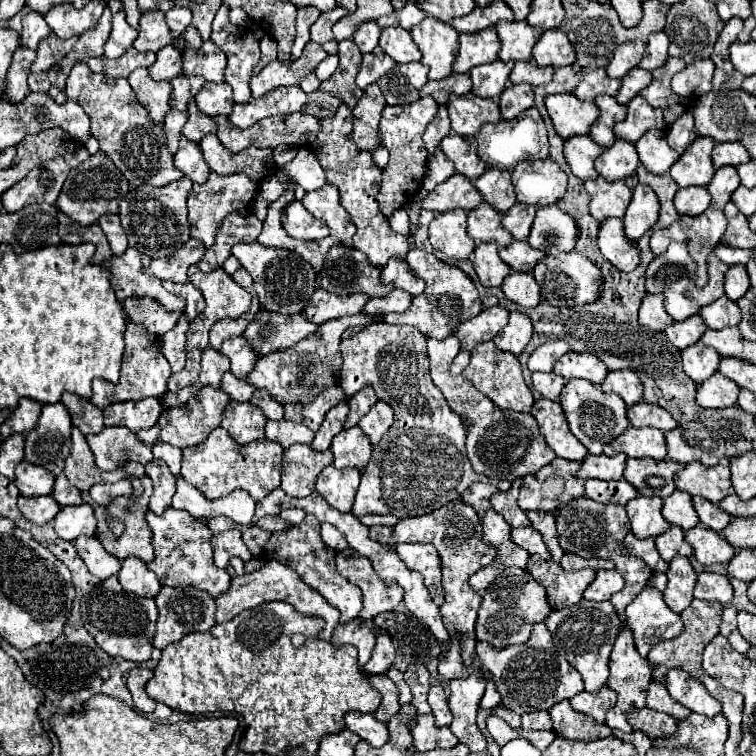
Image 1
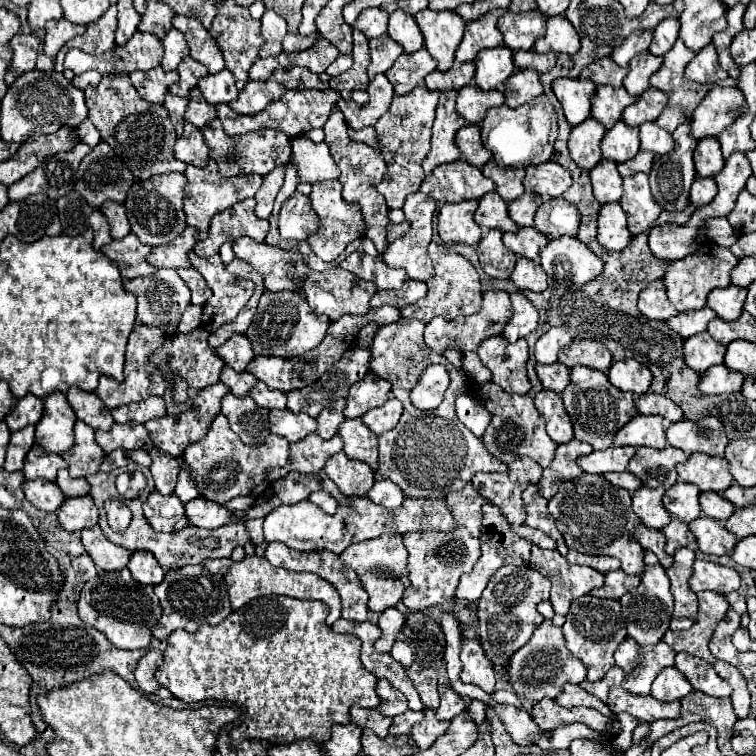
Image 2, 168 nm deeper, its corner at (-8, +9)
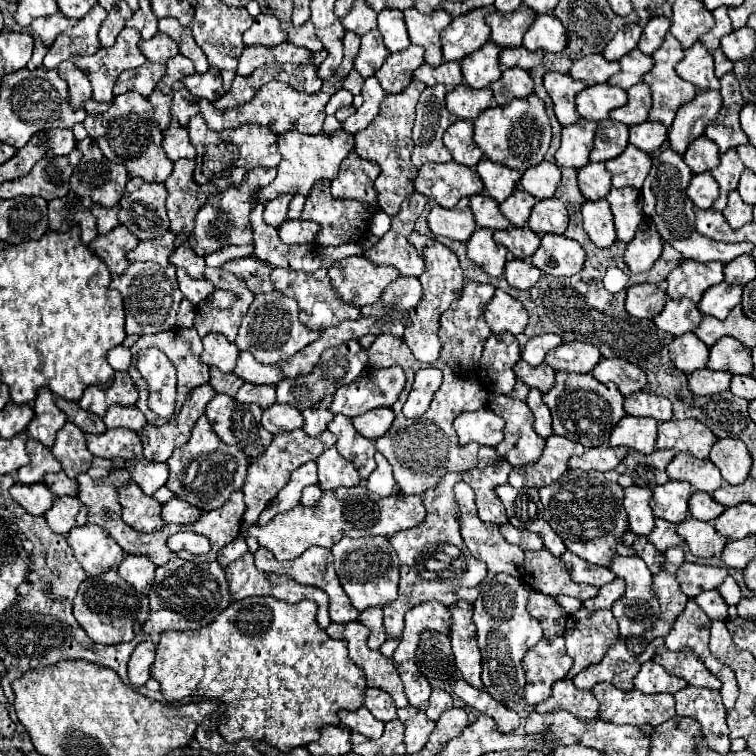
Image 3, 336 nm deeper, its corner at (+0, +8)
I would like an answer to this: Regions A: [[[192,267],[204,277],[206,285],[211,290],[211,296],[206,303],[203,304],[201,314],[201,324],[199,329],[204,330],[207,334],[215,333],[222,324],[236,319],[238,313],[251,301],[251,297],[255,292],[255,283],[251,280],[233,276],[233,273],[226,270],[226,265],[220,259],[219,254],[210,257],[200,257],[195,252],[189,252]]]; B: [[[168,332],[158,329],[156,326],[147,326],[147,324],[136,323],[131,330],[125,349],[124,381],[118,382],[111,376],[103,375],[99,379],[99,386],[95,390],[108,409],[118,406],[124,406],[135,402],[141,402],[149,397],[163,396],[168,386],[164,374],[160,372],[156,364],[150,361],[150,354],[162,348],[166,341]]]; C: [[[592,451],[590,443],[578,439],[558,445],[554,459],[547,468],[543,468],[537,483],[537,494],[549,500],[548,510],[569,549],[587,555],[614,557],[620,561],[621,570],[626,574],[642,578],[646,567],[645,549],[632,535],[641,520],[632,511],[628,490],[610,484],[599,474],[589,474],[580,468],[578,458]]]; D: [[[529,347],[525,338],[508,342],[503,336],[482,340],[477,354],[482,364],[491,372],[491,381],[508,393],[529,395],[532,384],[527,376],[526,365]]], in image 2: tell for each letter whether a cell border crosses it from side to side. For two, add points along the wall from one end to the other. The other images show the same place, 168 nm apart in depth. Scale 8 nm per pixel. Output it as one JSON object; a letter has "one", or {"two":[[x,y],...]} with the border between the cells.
{"A":"one","B":"one","C":{"two":[[583,473],[574,479],[565,481],[549,501]]},"D":"one"}

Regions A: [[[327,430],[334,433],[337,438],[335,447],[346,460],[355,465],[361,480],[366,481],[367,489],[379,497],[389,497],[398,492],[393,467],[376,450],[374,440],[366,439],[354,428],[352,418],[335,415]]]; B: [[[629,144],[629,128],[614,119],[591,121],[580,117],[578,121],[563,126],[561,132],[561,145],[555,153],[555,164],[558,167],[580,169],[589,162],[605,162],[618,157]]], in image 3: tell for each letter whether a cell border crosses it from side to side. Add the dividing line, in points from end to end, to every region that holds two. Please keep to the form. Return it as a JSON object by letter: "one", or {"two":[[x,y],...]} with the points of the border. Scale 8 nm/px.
{"A":{"two":[[377,451],[374,454],[375,469],[367,477],[367,480]]},"B":{"two":[[598,122],[588,154],[589,161]]}}

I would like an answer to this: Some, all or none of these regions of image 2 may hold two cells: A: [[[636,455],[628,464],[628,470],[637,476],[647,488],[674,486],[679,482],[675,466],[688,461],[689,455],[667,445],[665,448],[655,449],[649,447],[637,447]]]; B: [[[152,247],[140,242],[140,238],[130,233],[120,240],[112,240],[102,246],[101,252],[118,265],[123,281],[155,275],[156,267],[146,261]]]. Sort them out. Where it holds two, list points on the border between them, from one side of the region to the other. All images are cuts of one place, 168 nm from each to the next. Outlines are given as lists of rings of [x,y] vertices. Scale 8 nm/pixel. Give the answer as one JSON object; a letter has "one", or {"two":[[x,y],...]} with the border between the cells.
{"A":"one","B":"one"}

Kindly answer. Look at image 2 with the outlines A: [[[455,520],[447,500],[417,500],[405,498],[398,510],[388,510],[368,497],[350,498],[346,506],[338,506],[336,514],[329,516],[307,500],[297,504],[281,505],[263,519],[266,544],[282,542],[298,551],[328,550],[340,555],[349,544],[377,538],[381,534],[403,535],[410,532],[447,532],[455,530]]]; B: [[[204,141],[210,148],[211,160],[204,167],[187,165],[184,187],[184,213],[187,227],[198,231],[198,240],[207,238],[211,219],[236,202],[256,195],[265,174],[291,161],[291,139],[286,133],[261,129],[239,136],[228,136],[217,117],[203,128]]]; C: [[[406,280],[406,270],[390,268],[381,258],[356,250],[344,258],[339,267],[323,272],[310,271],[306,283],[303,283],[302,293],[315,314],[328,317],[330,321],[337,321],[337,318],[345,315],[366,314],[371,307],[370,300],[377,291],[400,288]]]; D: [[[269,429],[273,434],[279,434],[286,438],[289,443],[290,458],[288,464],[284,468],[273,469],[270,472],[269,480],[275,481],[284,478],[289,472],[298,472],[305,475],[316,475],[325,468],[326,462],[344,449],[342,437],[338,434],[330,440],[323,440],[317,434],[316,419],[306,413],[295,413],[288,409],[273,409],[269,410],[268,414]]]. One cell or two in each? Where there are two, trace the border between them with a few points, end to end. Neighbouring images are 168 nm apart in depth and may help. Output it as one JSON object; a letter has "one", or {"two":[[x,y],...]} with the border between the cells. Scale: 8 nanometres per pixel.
{"A":"one","B":{"two":[[211,159],[217,165],[219,172],[224,176],[254,172],[261,176]]},"C":{"two":[[338,267],[362,279],[371,281],[377,290]]},"D":{"two":[[316,433],[308,433],[298,441],[289,443]]}}

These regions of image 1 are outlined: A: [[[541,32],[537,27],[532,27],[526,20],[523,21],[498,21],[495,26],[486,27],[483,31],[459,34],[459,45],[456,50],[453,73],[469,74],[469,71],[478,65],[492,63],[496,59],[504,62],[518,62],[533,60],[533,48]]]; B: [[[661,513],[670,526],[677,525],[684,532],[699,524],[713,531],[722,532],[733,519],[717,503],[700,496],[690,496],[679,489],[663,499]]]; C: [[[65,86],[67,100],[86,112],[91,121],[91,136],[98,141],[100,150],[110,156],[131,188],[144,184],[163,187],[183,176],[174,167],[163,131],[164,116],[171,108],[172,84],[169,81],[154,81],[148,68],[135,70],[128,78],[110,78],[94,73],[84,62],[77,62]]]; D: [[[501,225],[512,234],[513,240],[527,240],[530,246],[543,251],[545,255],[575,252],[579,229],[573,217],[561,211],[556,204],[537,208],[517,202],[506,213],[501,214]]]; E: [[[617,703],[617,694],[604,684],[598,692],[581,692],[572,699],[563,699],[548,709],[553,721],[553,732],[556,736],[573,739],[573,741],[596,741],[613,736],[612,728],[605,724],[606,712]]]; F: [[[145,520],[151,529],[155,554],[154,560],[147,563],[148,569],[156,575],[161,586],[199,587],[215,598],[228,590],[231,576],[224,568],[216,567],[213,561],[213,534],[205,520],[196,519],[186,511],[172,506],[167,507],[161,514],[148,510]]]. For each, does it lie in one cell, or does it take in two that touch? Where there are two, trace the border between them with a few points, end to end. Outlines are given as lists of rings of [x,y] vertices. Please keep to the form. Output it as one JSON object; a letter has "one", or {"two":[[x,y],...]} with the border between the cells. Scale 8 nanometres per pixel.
{"A":{"two":[[495,26],[494,30],[500,45],[497,51],[499,57]]},"B":{"two":[[693,496],[692,504],[699,523]]},"C":{"two":[[127,78],[126,80],[131,90],[147,114],[155,122],[162,123]]},"D":{"two":[[537,208],[531,222],[527,240]]},"E":{"two":[[570,700],[569,702],[575,710],[588,714],[604,724]]},"F":"one"}

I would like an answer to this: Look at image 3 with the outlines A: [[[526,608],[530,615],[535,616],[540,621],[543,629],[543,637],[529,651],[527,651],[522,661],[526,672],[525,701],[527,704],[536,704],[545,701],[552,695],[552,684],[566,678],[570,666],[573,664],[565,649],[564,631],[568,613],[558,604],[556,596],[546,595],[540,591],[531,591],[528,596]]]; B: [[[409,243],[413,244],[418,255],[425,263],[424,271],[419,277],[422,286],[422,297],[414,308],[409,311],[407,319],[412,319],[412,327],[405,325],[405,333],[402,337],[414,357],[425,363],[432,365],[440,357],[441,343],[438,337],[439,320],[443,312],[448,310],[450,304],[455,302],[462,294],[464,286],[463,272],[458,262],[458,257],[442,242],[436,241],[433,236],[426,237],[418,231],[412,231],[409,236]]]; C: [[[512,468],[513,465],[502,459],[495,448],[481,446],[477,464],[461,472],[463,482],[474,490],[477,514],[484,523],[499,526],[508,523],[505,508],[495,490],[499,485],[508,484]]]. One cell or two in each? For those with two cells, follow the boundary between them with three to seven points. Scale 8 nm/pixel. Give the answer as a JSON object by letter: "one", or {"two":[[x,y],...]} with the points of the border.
{"A":"one","B":"one","C":"one"}

